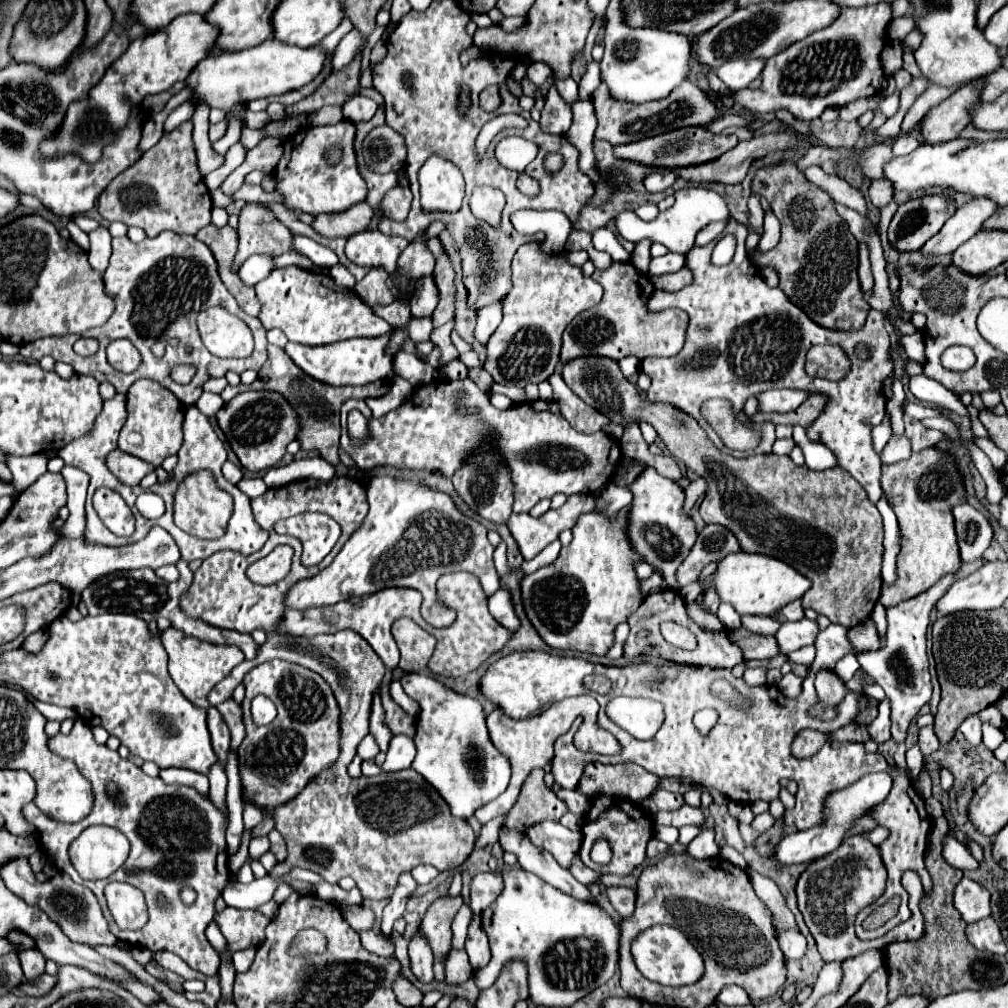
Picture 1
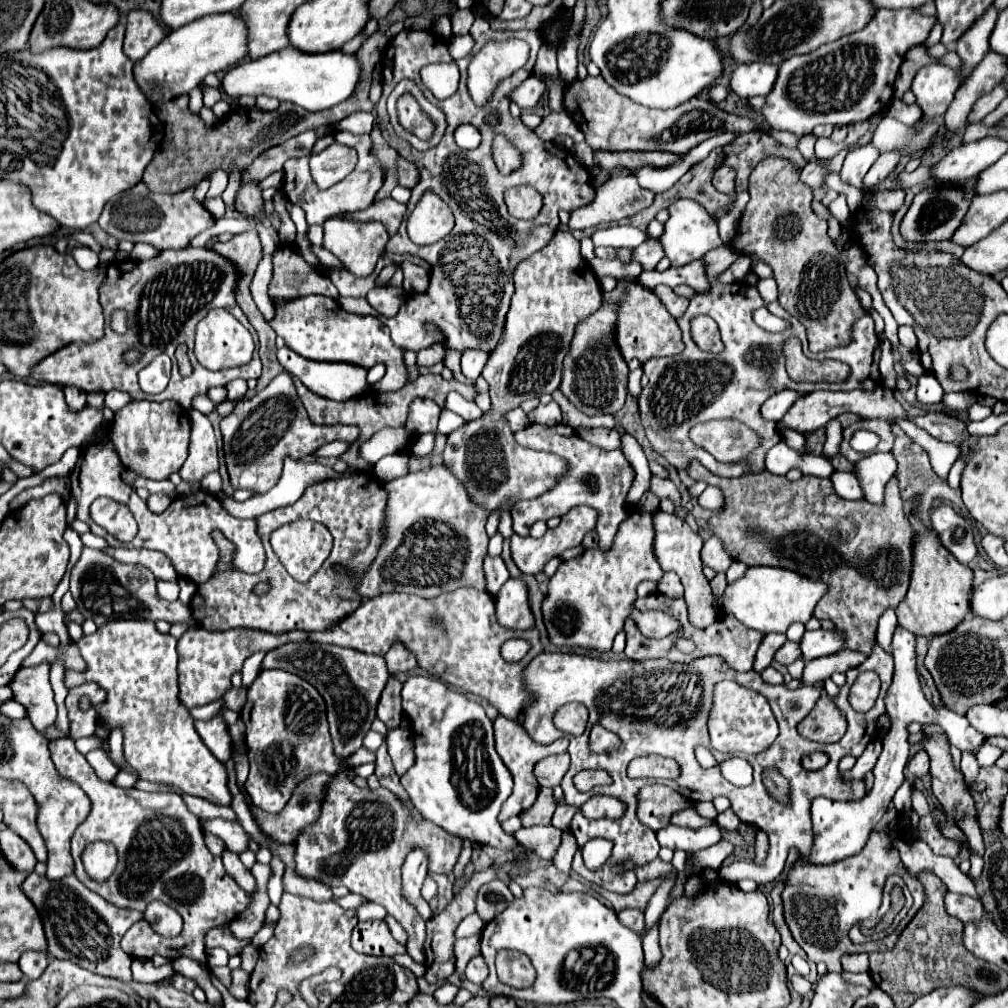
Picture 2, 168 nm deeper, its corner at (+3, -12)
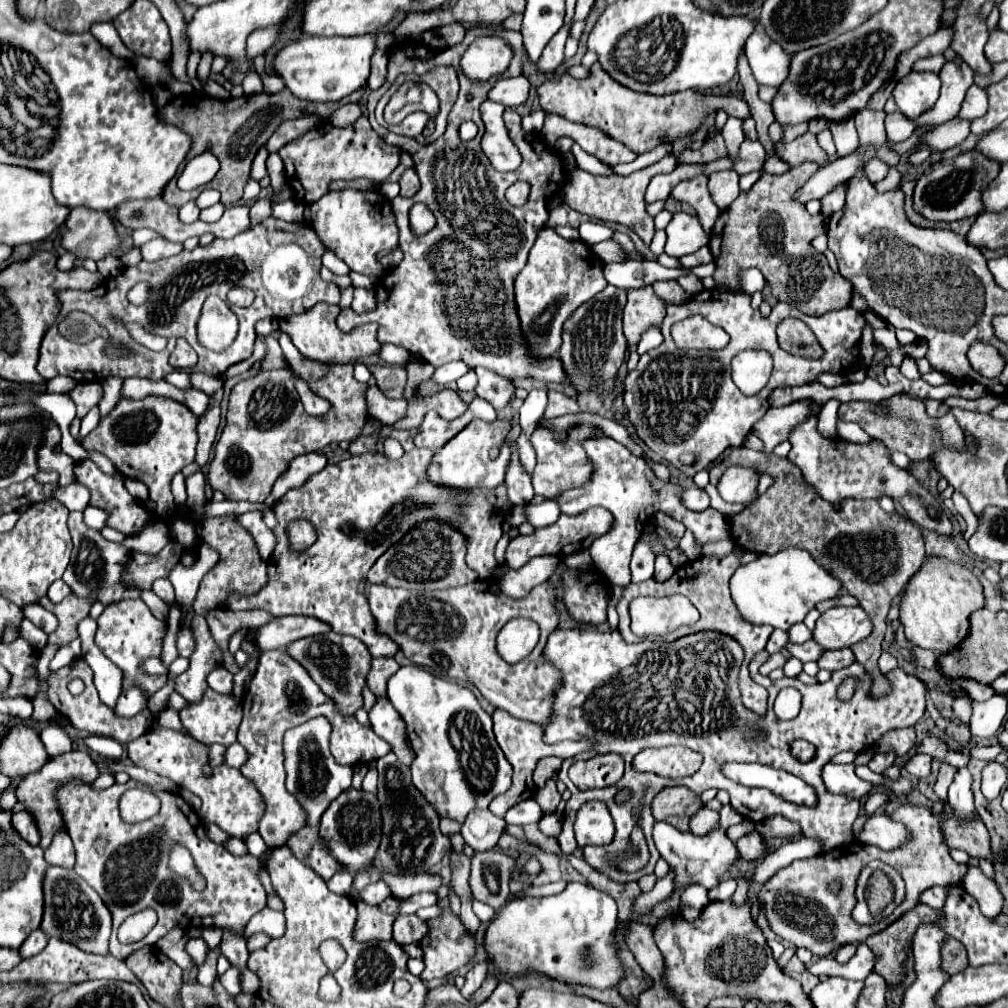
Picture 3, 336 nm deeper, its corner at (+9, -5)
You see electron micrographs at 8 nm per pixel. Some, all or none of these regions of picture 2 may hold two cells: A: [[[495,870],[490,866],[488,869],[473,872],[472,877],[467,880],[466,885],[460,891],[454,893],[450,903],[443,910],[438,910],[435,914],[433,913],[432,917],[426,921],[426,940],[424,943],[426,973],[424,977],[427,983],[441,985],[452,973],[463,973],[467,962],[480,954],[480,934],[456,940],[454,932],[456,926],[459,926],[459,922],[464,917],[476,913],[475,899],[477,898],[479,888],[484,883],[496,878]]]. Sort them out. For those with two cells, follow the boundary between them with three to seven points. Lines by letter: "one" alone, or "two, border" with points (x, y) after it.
A: two, border (456, 940), (453, 943), (454, 971)

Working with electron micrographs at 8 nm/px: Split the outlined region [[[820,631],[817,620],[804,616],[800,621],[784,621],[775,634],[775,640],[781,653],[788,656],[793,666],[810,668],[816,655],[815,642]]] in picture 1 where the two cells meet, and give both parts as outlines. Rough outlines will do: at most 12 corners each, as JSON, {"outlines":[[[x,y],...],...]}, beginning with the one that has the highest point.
{"outlines":[[[817,620],[784,621],[775,634],[781,653],[815,646]],[[805,646],[787,653],[794,666],[810,668],[816,655],[815,646]]]}

